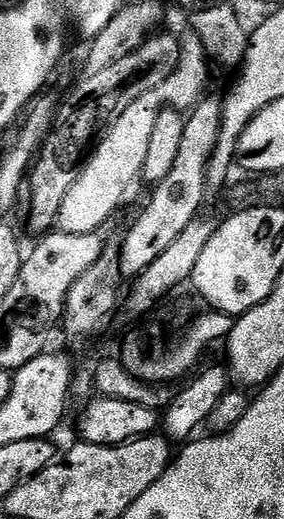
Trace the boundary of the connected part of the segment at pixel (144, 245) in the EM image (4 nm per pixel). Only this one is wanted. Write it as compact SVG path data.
M204 100L194 108L194 113L185 117L184 136L180 141L180 150L176 154L176 166L168 172L168 178L164 178L154 189L154 197L146 206L146 210L139 216L126 236L126 242L122 246L122 256L120 255L120 272L123 277L137 278L142 272L148 270L148 266L155 262L160 256L176 241L180 232L184 230L195 217L203 210L202 203L208 199L206 191L206 175L208 174L208 162L216 150L216 142L220 142L220 126L222 125L222 100Z

